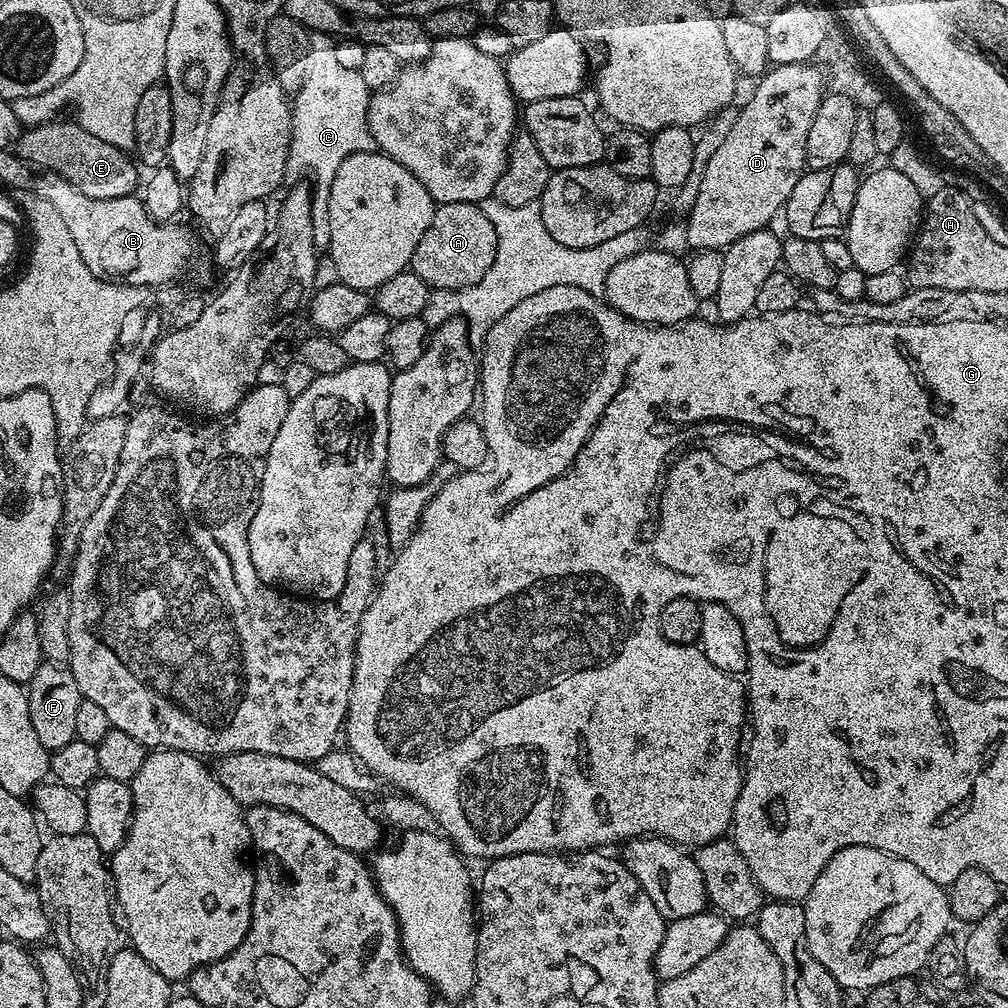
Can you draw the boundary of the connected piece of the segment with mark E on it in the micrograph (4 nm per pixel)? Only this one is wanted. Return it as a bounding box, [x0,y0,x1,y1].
[14,118,137,200]

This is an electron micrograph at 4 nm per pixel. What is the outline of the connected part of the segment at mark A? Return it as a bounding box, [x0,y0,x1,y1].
[410,202,496,292]

